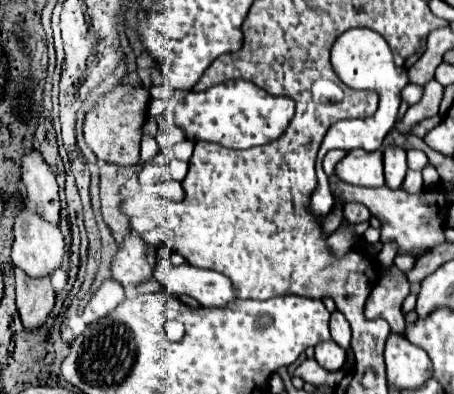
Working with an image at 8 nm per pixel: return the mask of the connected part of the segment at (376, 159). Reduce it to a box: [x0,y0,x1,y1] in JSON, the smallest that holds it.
[336,149,384,187]

